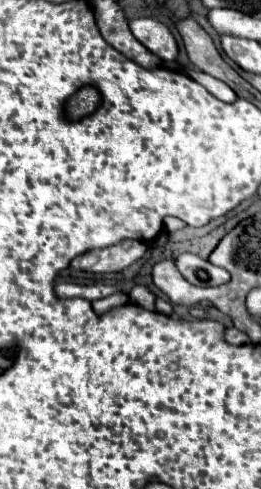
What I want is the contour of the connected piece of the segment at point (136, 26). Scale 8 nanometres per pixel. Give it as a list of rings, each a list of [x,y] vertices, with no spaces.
[[[137,17],[129,21],[131,33],[141,41],[151,53],[155,53],[163,61],[175,61],[177,59],[177,41],[167,25],[159,23],[153,17]]]

